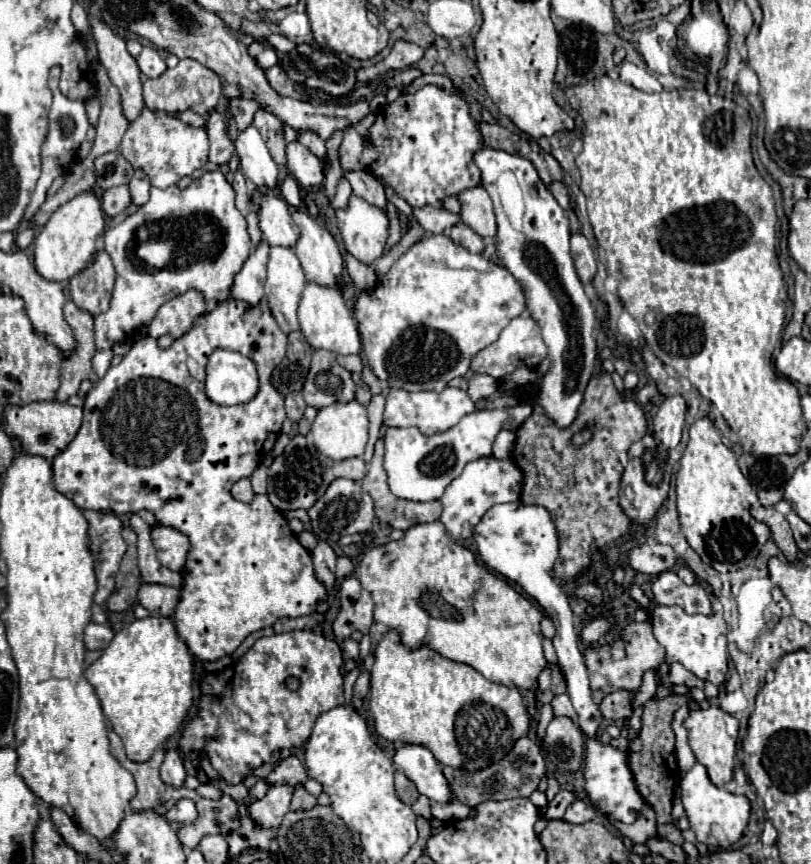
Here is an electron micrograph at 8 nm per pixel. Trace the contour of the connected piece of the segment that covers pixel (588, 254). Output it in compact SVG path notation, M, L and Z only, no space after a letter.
M581 232L571 234L571 256L581 282L591 282L597 272L597 260L589 240Z

